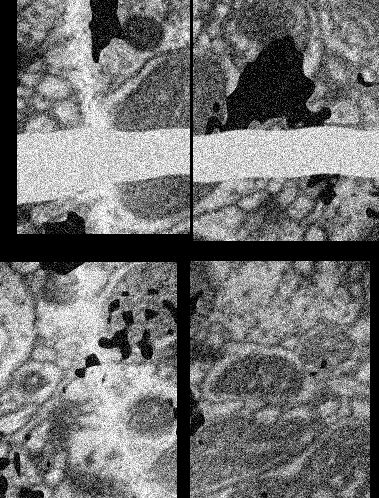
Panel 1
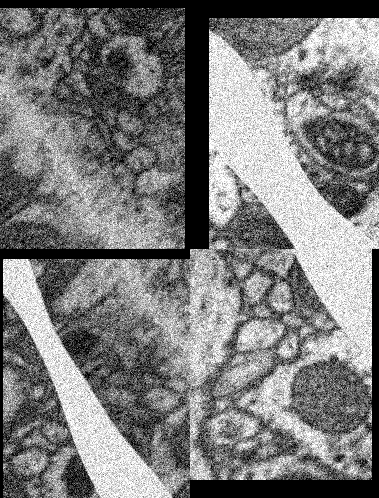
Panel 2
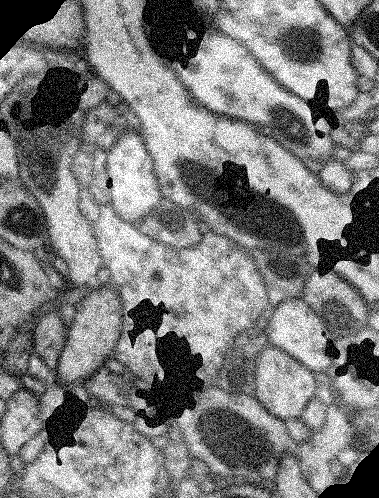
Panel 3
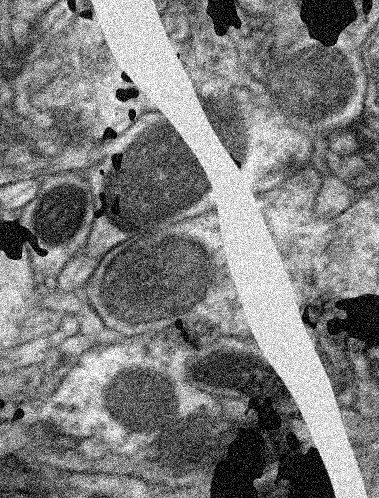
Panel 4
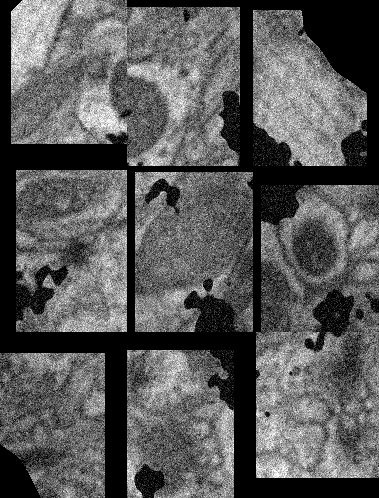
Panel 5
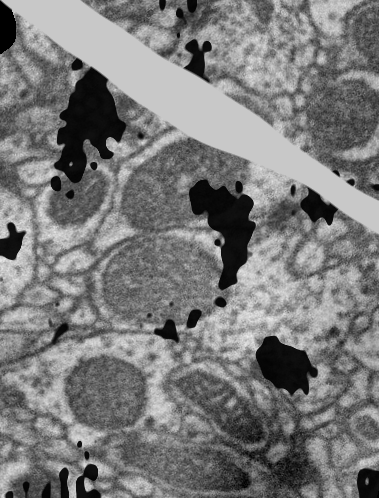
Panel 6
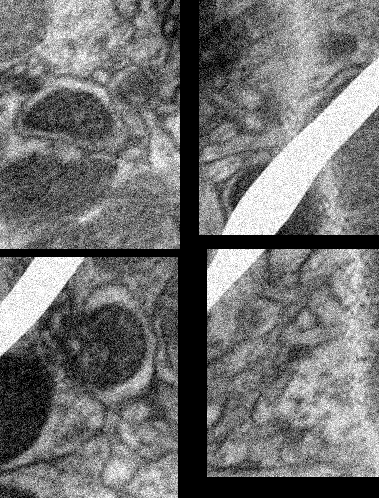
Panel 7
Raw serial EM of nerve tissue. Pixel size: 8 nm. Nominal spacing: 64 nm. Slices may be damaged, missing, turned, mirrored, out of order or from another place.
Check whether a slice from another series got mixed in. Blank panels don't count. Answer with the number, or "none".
3

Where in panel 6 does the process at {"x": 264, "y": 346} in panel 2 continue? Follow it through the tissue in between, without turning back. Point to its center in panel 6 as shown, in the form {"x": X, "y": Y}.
{"x": 21, "y": 319}

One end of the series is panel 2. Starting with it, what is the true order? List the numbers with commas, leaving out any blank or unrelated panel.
2, 5, 6, 4, 7, 1

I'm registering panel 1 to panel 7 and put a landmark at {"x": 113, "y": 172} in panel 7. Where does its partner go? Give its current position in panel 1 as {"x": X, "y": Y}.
{"x": 314, "y": 426}

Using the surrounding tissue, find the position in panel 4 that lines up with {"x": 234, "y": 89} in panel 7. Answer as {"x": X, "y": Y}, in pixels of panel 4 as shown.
{"x": 22, "y": 105}

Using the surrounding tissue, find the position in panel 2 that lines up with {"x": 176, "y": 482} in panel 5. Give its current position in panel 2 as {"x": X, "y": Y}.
{"x": 114, "y": 53}

